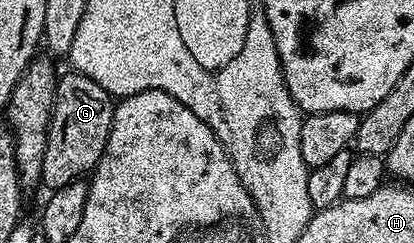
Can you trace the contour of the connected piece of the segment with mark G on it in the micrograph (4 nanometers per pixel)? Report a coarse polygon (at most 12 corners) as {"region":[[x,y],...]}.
{"region":[[80,72],[58,77],[41,181],[94,172],[114,99]]}

